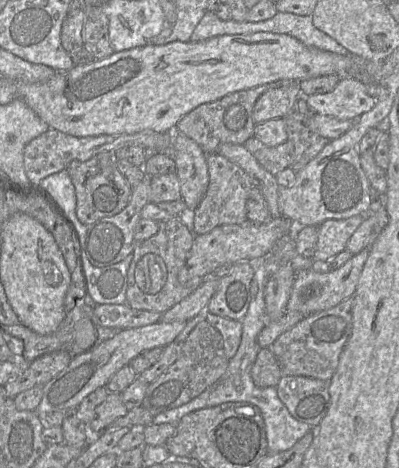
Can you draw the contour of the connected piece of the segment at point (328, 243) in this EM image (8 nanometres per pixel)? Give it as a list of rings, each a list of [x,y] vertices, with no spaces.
[[[362,213],[347,219],[329,219],[317,227],[317,247],[314,260],[327,260],[346,249],[348,240],[369,213]]]

